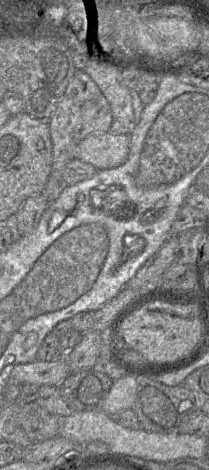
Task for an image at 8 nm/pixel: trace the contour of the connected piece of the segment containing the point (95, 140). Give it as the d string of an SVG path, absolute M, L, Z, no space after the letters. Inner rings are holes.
M91 134L76 146L75 158L91 164L97 170L115 168L125 163L129 147L128 134Z

